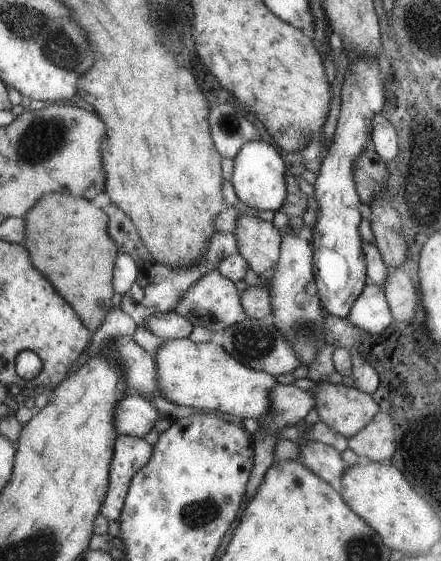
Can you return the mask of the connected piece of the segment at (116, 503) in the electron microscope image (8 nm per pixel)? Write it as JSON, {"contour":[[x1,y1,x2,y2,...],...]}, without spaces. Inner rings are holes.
{"contour":[[117,435,109,469,109,485,101,503,101,515,107,520,117,520,121,515,130,480,149,460,152,451,152,446,143,438]]}

